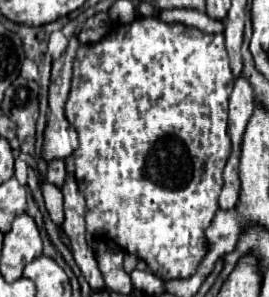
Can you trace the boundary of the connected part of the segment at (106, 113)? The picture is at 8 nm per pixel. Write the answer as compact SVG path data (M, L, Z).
M136 17L130 25L112 27L100 41L90 45L80 45L74 61L74 77L72 89L66 101L66 119L78 133L78 149L72 153L74 157L74 177L78 181L78 189L86 199L86 231L94 237L116 243L126 253L138 255L148 263L148 269L162 279L186 279L198 271L202 263L208 241L204 231L210 227L216 211L218 211L218 195L222 189L222 171L230 153L230 137L226 133L228 127L228 101L234 89L234 77L228 65L228 55L224 47L222 33L202 33L182 23L164 23L158 17Z

